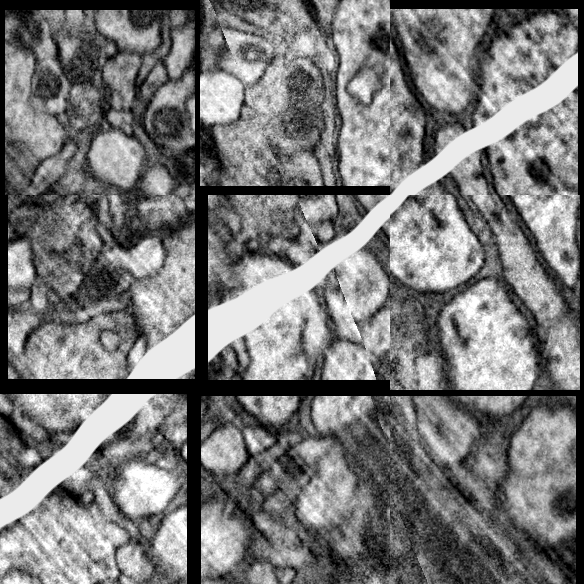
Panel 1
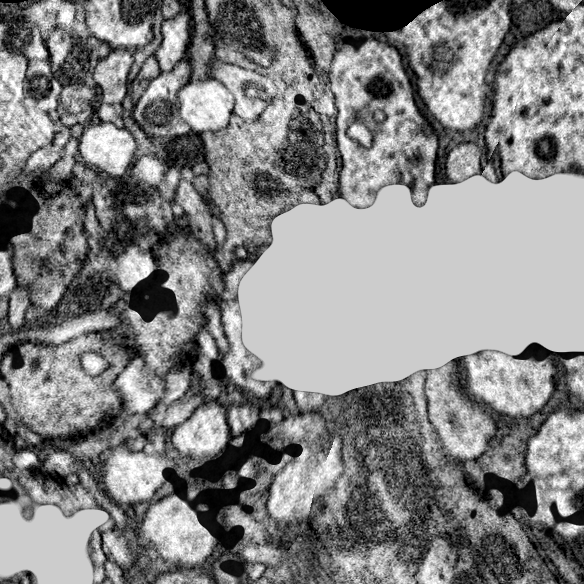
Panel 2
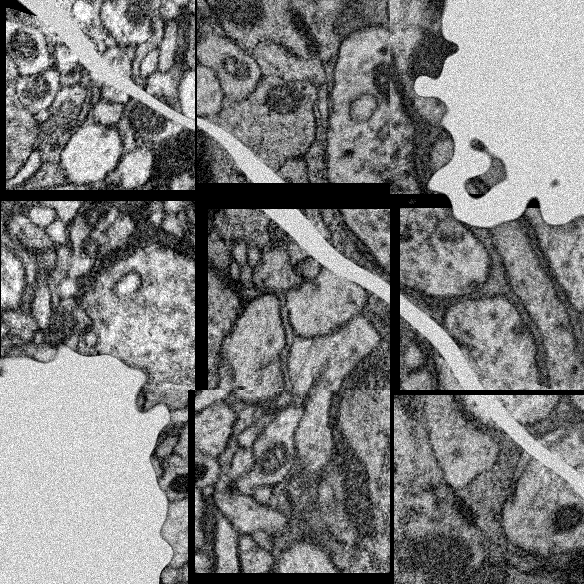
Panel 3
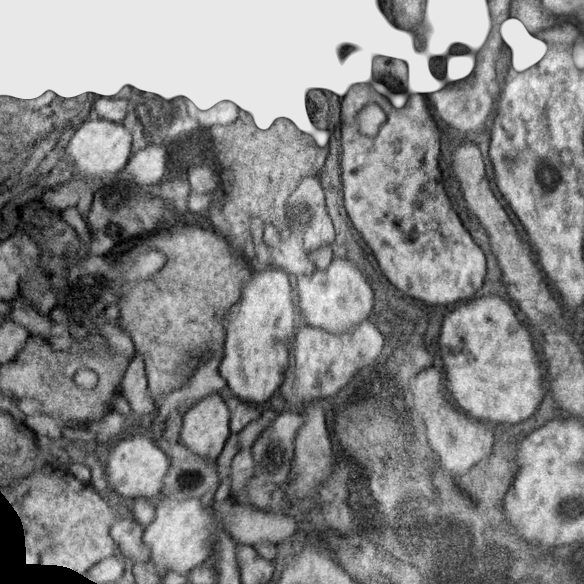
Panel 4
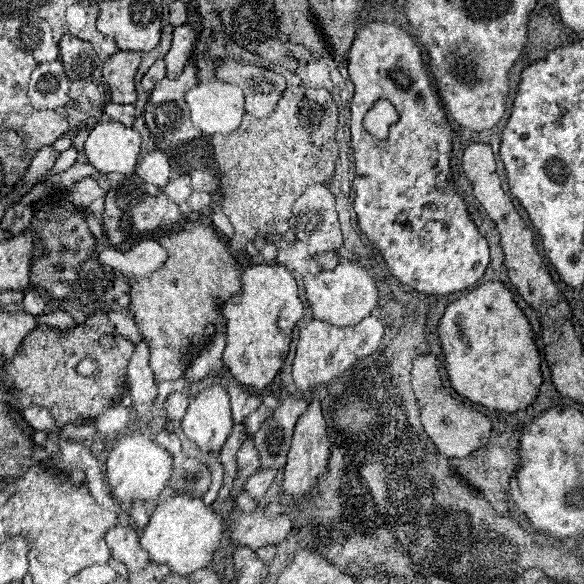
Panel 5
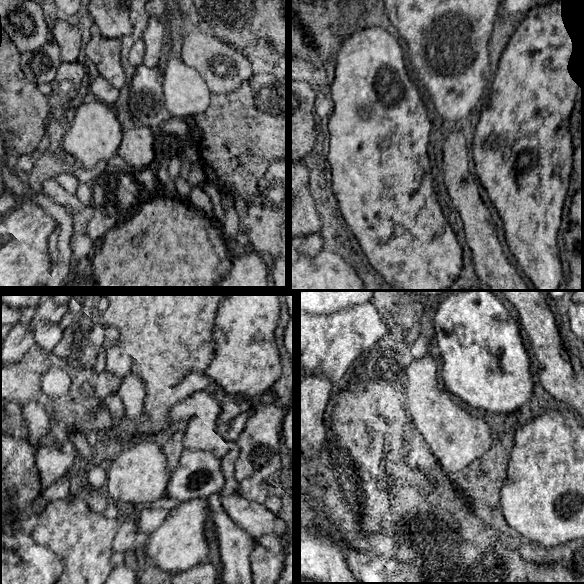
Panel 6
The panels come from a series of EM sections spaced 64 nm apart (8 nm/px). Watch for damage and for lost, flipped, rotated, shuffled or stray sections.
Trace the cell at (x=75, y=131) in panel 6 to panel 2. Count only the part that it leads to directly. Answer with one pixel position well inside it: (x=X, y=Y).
(x=110, y=148)

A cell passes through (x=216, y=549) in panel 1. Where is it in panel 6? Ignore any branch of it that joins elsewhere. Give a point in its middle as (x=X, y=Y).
(x=178, y=542)

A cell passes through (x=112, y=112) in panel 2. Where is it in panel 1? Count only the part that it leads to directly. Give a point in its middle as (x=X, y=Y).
(x=119, y=119)

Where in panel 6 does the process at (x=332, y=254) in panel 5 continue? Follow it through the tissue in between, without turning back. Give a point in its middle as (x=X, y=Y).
(x=310, y=247)

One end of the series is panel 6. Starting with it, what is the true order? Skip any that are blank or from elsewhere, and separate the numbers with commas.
6, 3, 4, 5, 1, 2

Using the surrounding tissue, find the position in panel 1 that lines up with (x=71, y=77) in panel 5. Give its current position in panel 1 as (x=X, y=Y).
(x=71, y=81)

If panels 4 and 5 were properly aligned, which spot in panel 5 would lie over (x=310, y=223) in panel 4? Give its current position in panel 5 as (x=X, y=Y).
(x=317, y=226)

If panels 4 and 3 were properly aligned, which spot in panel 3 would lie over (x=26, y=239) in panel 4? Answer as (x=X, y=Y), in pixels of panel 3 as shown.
(x=11, y=257)

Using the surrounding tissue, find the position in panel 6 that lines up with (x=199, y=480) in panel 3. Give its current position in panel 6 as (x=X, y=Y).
(x=204, y=484)

